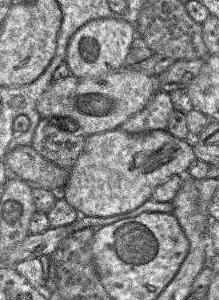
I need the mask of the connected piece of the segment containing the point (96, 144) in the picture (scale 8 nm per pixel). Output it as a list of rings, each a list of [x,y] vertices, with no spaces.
[[[121,129],[90,135],[76,163],[69,169],[68,181],[58,194],[63,197],[80,216],[110,217],[137,209],[151,199],[152,193],[161,183],[175,175],[186,175],[197,160],[189,140],[181,140],[167,130],[155,130],[129,134]]]

